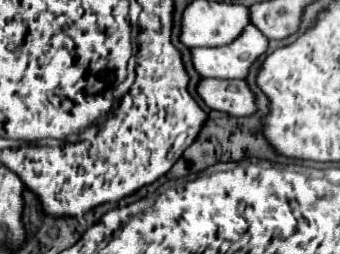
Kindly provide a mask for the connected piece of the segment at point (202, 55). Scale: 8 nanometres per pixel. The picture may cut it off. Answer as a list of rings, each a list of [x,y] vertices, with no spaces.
[[[249,23],[229,45],[191,49],[191,63],[201,77],[245,79],[251,63],[265,51],[265,35]]]

